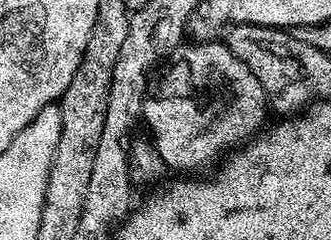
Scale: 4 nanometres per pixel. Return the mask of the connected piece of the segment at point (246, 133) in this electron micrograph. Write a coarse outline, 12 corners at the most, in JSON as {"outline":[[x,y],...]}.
{"outline":[[225,41],[170,51],[142,106],[171,171],[213,167],[268,115]]}

